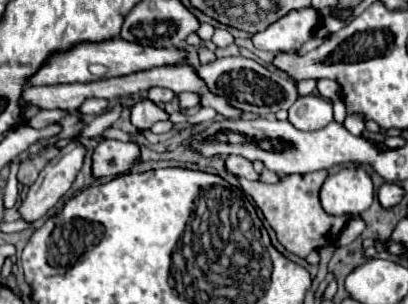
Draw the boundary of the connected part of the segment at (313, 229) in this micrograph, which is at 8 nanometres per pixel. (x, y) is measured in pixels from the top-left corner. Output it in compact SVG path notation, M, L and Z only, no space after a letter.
M319 170L319 172L311 172L311 174L289 174L289 176L281 176L281 180L277 184L267 184L267 182L251 182L241 178L241 190L251 196L255 200L255 204L261 208L265 220L269 222L269 226L275 230L279 242L293 254L307 258L307 254L311 250L319 250L325 246L331 246L337 242L343 226L349 220L359 220L361 216L331 216L327 212L323 212L321 200L319 200L319 190L323 186L327 178L327 170Z

